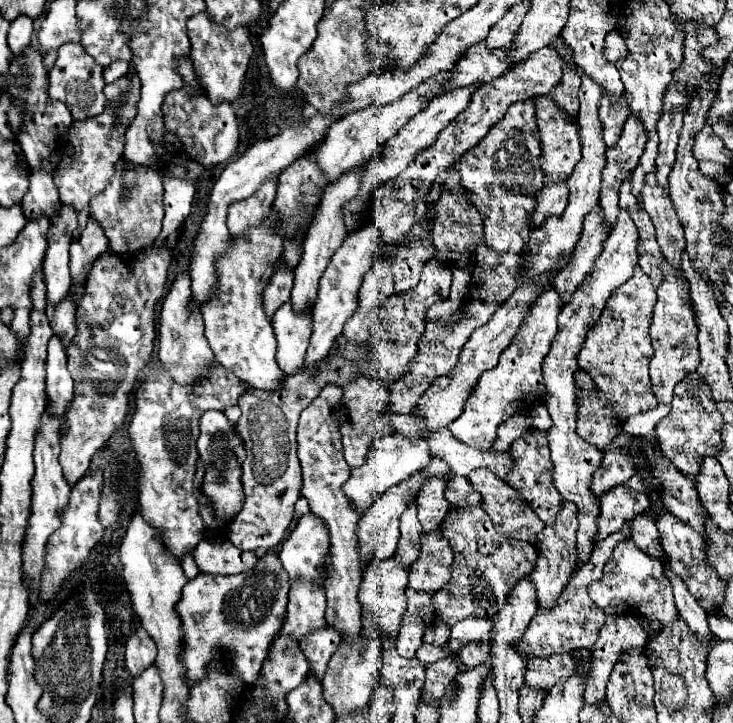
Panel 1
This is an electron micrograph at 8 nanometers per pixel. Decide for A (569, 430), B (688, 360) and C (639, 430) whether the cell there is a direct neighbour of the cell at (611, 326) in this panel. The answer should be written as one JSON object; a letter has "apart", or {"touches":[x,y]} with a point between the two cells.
{"A":{"touches":[601,315]},"B":{"touches":[652,349]},"C":{"touches":[640,412]}}

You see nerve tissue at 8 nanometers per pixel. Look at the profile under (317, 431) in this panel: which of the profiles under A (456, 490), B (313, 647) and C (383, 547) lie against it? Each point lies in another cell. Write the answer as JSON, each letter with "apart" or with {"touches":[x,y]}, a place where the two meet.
{"A":"apart","B":{"touches":[336,629]},"C":{"touches":[357,541]}}

